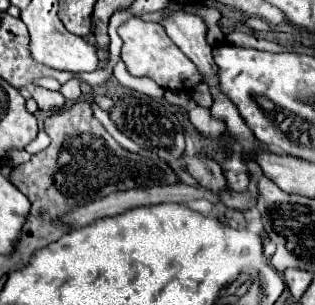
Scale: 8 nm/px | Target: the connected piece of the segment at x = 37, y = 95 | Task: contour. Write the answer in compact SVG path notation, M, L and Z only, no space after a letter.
M35 87L31 91L31 97L37 101L41 111L55 111L55 109L63 107L63 103L65 103L65 99L59 91L49 91L49 89L43 89L43 87Z

